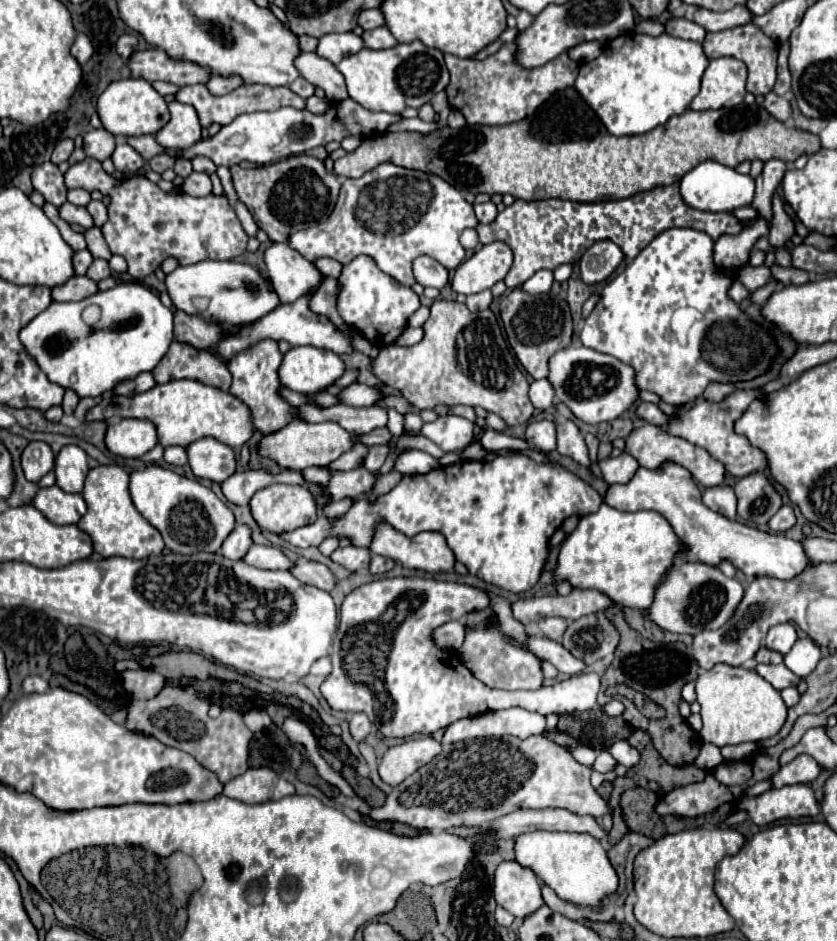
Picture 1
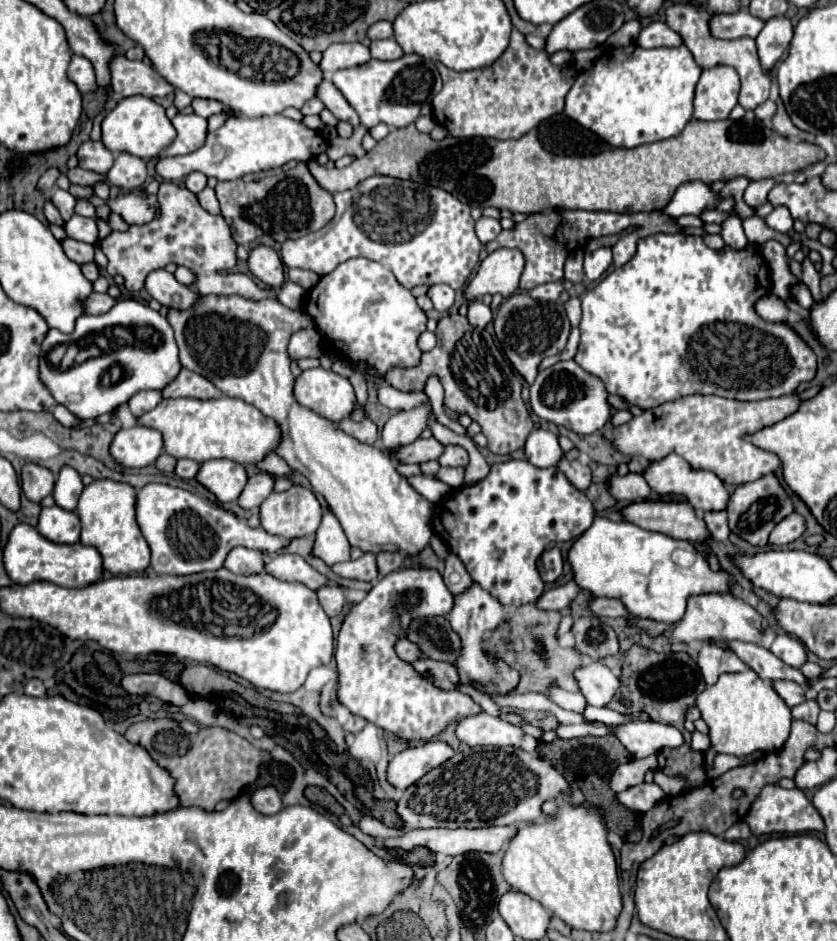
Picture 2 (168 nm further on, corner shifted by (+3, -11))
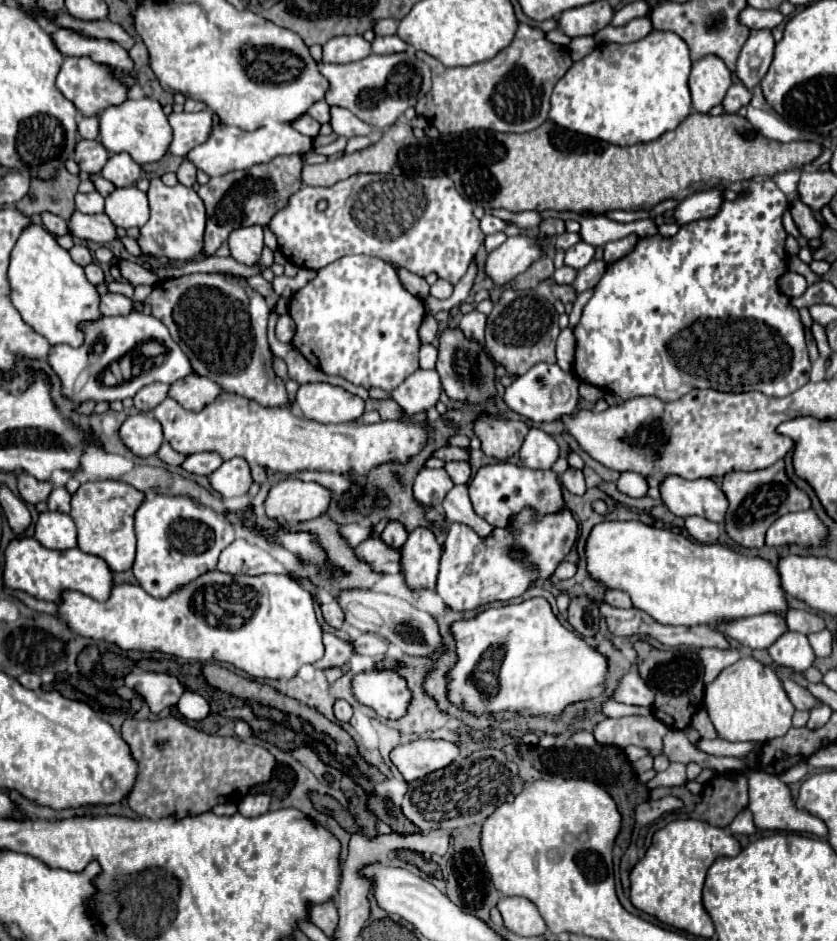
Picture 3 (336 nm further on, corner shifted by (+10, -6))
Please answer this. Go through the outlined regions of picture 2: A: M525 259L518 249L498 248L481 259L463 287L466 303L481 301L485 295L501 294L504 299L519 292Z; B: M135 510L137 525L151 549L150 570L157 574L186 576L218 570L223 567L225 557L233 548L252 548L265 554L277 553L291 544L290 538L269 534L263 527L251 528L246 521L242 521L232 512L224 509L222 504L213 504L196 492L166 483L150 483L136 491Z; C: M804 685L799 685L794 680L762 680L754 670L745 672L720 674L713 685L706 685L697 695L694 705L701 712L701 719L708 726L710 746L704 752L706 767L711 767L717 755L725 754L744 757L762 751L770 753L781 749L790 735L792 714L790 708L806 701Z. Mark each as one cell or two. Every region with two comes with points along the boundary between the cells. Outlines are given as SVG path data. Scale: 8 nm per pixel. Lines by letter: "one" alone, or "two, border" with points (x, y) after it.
A: one
B: one
C: two, border (772, 681), (772, 688), (789, 709)

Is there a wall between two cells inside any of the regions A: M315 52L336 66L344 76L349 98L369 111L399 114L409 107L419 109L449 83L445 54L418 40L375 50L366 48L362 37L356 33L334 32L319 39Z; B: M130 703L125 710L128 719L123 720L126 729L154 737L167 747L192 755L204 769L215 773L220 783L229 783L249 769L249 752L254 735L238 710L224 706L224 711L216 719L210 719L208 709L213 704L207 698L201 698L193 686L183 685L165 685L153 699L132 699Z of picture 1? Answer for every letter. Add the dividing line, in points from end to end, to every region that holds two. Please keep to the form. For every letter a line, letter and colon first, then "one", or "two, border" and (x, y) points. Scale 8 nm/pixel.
A: two, border (365, 46), (353, 54), (348, 54), (336, 66)
B: one

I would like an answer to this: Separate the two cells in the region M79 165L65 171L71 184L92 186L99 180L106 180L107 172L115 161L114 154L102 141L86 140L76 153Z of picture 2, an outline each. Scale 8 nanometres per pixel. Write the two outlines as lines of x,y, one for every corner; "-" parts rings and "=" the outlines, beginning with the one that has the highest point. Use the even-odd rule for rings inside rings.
86,140
79,145
76,153
80,168
100,175
107,175
115,161
114,154
102,141
=
77,166
76,168
69,168
65,171
71,184
77,184
81,186
92,186
99,182
99,180
106,180
106,175
100,175
89,170
84,170

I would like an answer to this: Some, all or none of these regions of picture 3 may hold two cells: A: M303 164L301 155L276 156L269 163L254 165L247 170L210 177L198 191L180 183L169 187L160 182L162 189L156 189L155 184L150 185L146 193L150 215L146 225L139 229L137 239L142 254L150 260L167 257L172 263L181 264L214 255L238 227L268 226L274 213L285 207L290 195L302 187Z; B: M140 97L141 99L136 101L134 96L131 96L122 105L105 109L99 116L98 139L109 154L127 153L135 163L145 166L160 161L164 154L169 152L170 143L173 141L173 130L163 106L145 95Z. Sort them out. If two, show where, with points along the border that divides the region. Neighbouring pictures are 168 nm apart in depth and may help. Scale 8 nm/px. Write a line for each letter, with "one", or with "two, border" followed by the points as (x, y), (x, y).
A: two, border (197, 191), (197, 195), (204, 205), (206, 215), (200, 254), (202, 256)
B: one

